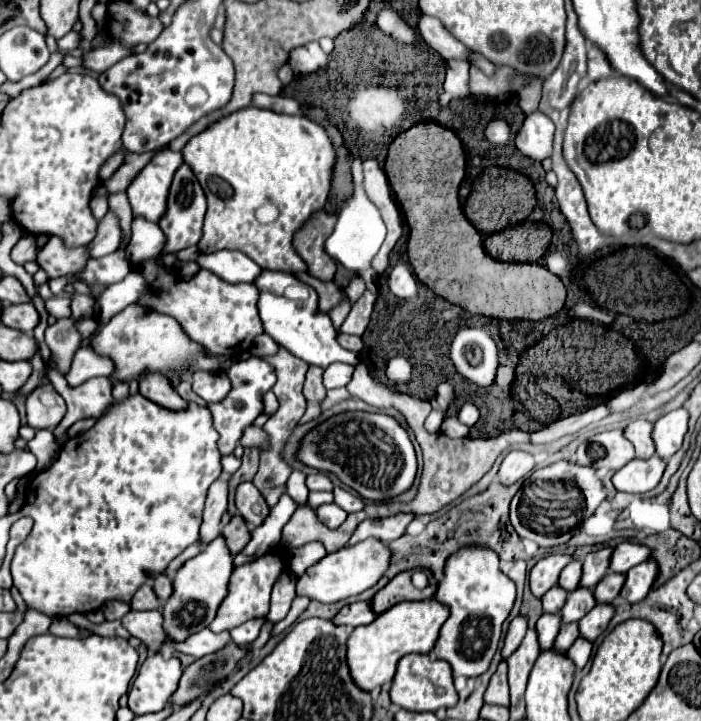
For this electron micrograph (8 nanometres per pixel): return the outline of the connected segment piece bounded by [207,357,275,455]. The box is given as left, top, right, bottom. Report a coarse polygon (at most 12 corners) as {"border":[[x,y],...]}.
{"border":[[259,357],[227,371],[231,393],[209,403],[219,451],[233,453],[263,413],[275,371]]}

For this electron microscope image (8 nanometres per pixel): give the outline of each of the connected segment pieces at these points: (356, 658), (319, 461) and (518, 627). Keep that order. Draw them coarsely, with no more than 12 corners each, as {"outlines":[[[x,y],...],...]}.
{"outlines":[[[405,601],[347,639],[353,683],[371,693],[397,661],[429,653],[449,611]],[[355,411],[303,439],[297,457],[369,501],[417,475],[407,431]],[[521,615],[509,623],[501,657],[509,659],[521,645],[527,619]]]}

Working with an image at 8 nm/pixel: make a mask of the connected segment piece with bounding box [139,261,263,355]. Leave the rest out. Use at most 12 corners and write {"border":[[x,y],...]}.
{"border":[[141,265],[139,303],[175,317],[209,353],[263,333],[255,285],[207,269],[185,281]]}

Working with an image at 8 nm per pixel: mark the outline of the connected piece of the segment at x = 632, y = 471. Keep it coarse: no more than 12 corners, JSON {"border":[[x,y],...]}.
{"border":[[633,459],[613,475],[617,491],[647,493],[665,461]]}

